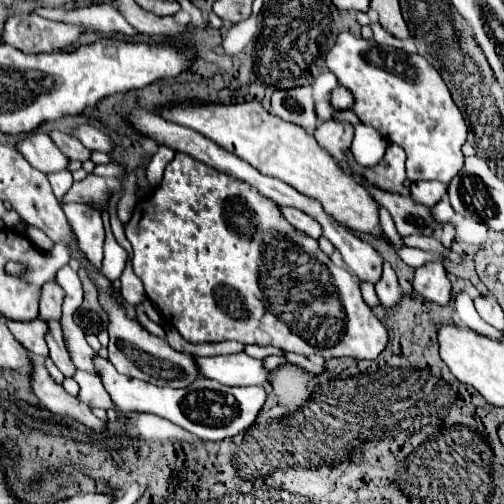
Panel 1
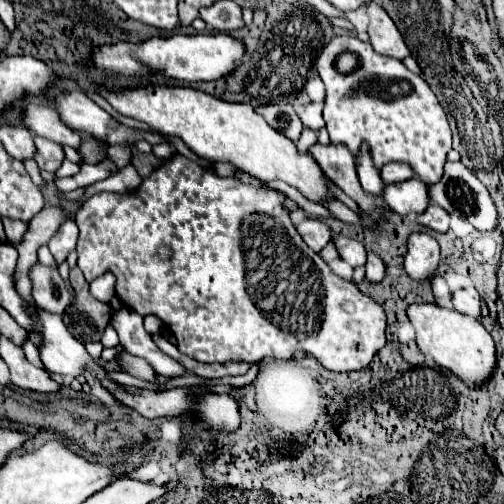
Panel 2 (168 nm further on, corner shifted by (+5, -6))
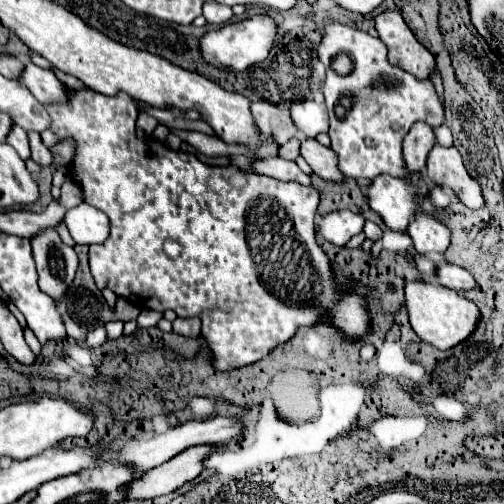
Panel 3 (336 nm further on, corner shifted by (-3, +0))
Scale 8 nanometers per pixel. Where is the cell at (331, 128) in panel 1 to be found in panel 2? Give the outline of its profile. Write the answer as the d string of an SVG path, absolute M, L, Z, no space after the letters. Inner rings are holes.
M312 145L306 151L322 169L322 173L334 183L338 185L350 199L354 199L364 211L368 211L374 219L380 219L384 207L376 205L374 195L364 193L358 175L356 175L356 167L354 167L354 157L350 155L350 151L344 145Z

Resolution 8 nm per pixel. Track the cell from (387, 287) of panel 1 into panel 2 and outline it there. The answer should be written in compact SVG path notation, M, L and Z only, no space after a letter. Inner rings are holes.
M368 253L368 263L366 263L366 279L368 281L382 281L384 279L386 265L376 253Z

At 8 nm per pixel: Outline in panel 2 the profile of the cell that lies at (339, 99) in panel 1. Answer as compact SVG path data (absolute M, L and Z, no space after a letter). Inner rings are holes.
M310 101L304 107L302 113L298 113L300 121L304 127L312 129L312 131L318 131L324 127L324 119L322 119L322 111L324 107L324 101Z

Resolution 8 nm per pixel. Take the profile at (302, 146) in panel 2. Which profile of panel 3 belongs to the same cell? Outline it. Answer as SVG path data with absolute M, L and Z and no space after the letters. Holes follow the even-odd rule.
M294 137L294 139L288 141L286 145L282 145L280 155L282 155L282 159L292 159L292 161L298 159L298 157L300 157L300 139Z

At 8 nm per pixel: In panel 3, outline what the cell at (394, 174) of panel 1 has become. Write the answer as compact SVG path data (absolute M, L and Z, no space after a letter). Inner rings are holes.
M416 123L404 139L404 165L408 171L424 171L426 157L436 145L436 137L426 123Z

